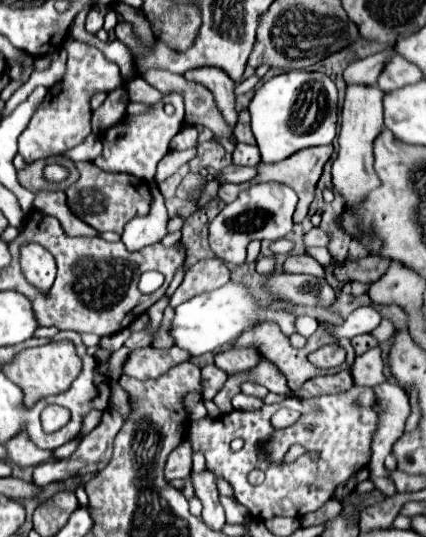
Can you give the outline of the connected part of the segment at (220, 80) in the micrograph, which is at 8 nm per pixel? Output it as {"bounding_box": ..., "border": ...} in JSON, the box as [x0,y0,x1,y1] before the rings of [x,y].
{"bounding_box":[185,67,237,131],"border":[[[207,67],[207,69],[187,71],[185,79],[201,83],[213,93],[215,103],[217,103],[219,111],[223,113],[223,119],[227,121],[227,125],[233,131],[233,123],[237,123],[237,109],[235,109],[235,93],[233,93],[235,83],[229,79],[229,75],[225,75],[221,69]]]}

